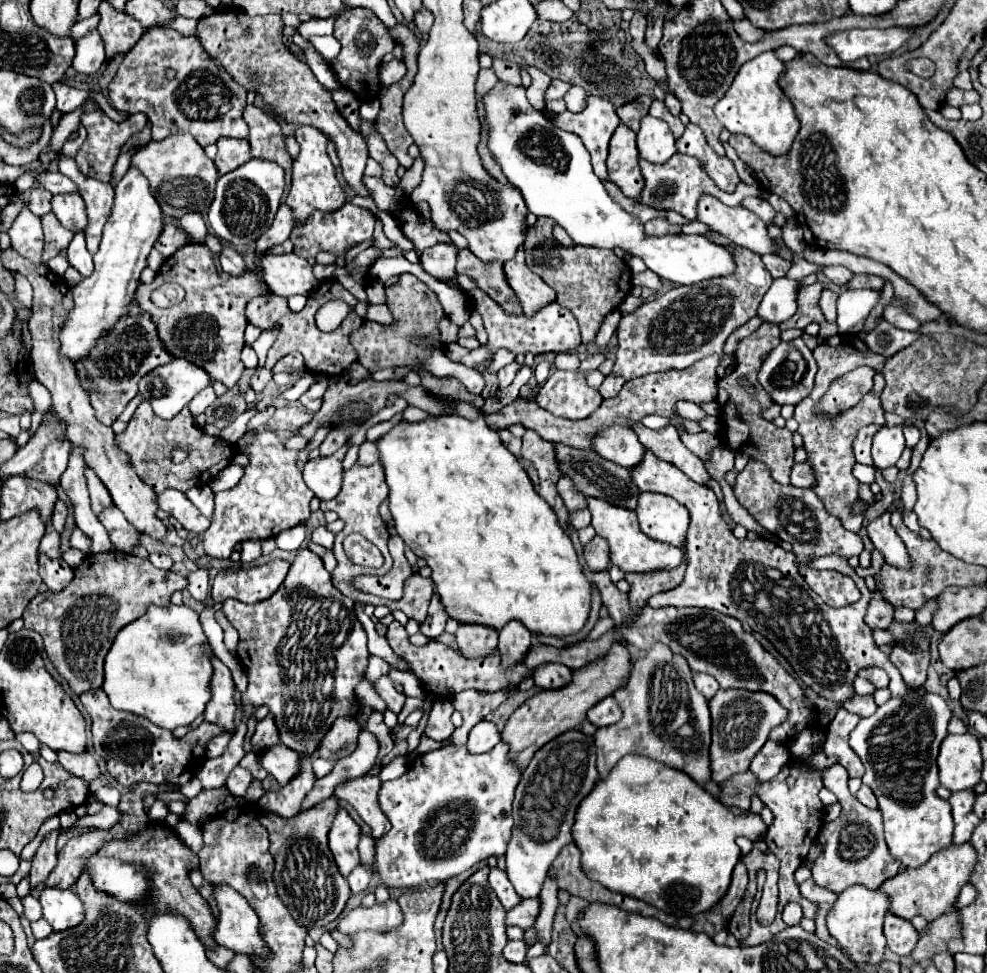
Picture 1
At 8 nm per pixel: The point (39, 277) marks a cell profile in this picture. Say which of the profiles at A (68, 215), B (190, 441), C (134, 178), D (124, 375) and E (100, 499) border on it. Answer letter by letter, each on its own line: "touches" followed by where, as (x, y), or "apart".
A: apart
B: touches (133, 467)
C: touches (61, 329)
D: touches (88, 398)
E: touches (103, 484)

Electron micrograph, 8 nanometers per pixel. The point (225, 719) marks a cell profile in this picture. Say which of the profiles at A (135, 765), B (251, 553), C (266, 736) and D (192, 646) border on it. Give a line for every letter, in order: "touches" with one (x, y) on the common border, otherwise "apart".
A: touches (217, 724)
B: apart
C: apart
D: touches (209, 683)

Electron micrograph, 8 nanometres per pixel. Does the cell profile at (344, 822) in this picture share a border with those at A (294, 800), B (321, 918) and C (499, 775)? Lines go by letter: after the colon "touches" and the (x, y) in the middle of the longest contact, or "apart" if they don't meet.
A: apart
B: touches (329, 847)
C: touches (353, 868)

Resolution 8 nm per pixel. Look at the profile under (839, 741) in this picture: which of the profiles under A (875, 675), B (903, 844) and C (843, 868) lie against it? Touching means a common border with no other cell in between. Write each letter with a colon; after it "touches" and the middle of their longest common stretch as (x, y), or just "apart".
A: apart
B: touches (853, 749)
C: touches (844, 767)

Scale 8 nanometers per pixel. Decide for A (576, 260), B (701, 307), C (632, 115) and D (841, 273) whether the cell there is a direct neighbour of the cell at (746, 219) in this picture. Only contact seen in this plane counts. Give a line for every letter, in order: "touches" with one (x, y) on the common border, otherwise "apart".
A: apart
B: touches (749, 249)
C: apart
D: apart

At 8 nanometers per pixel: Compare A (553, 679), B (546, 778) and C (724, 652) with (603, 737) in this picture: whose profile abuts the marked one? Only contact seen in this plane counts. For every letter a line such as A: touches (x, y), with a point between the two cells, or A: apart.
A: apart
B: touches (596, 757)
C: touches (673, 652)

